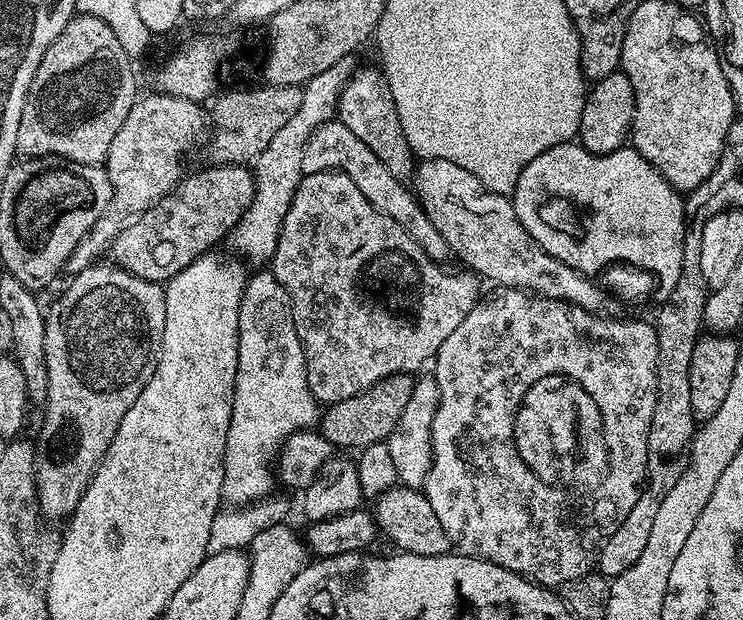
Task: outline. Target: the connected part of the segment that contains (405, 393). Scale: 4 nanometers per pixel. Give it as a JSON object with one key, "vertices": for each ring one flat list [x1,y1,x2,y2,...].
{"vertices":[[395,372,392,376,374,382,366,390,354,394,354,398,342,398,342,402,327,405,318,421,320,435,340,450,359,450,387,441,398,418,402,418,402,410,406,410,406,402,410,402,413,383,413,377,409,373]]}

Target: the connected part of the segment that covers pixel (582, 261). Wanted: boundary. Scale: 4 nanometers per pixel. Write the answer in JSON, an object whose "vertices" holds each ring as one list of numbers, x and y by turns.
{"vertices":[[562,142,553,148,545,148,542,154,538,154,534,158,534,162,530,162,521,170,520,177,514,181,510,199,518,214,518,222,522,222,522,226,528,231,530,238,534,238,534,242,538,242,538,246,542,246,542,250,546,250,554,258,566,262,566,266,576,268,585,274,600,274,617,262,642,267,646,271,652,272,656,277,659,295,664,298,668,297,670,290,674,290,674,282,678,282,678,274,682,274,685,226,684,200,681,193,668,184,666,178,662,178,659,170,650,162,646,162,646,158,642,158,642,154,631,146,619,148,618,151,610,153,609,156,595,156,593,152,587,152,584,145,579,142]]}

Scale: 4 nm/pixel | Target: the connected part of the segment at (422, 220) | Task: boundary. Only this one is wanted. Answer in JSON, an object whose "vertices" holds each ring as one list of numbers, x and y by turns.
{"vertices":[[333,118,322,126,318,126,318,130,310,134,302,150,304,176,330,171,346,173,350,182,354,182,354,186,358,186,358,190,366,194,366,198,378,211,394,218,394,222,404,226,404,229,416,239,418,246,422,246,422,250,431,260,444,262,444,259,449,259,450,253,446,238,442,238,442,234,434,230,434,222,430,222,420,201,410,191,409,185,399,180,394,174,390,174,390,170,386,170,386,166,378,162,378,154,374,154,374,150,370,150,370,146,366,146,362,138,356,137,339,118]]}

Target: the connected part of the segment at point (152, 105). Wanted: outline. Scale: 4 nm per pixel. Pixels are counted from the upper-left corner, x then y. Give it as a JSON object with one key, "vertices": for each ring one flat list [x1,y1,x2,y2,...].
{"vertices":[[141,95,132,105,130,114,126,114,126,122,122,122,118,134,114,134,114,142,110,142,106,171,113,187,112,200,82,242,74,246,74,254,70,254,66,265,69,273,93,267,95,260,92,259,111,245,127,221,157,204,182,179,180,167,184,164,184,155,199,138,200,131,203,128,205,131,206,112,200,109,203,107,199,103,186,98,157,95]]}

